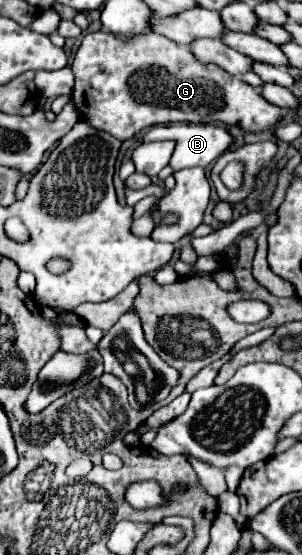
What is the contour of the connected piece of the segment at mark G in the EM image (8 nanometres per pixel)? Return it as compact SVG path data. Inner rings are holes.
M108 30L86 34L70 68L76 76L72 100L80 116L86 118L94 128L104 130L118 140L128 140L148 126L166 124L166 122L194 122L194 124L224 122L224 124L240 124L248 132L260 132L268 130L284 116L284 112L278 106L260 98L260 94L240 78L230 76L218 66L206 66L196 62L188 46L176 44L154 32L138 34L136 38L128 38L128 42L116 38L116 34L108 34Z

